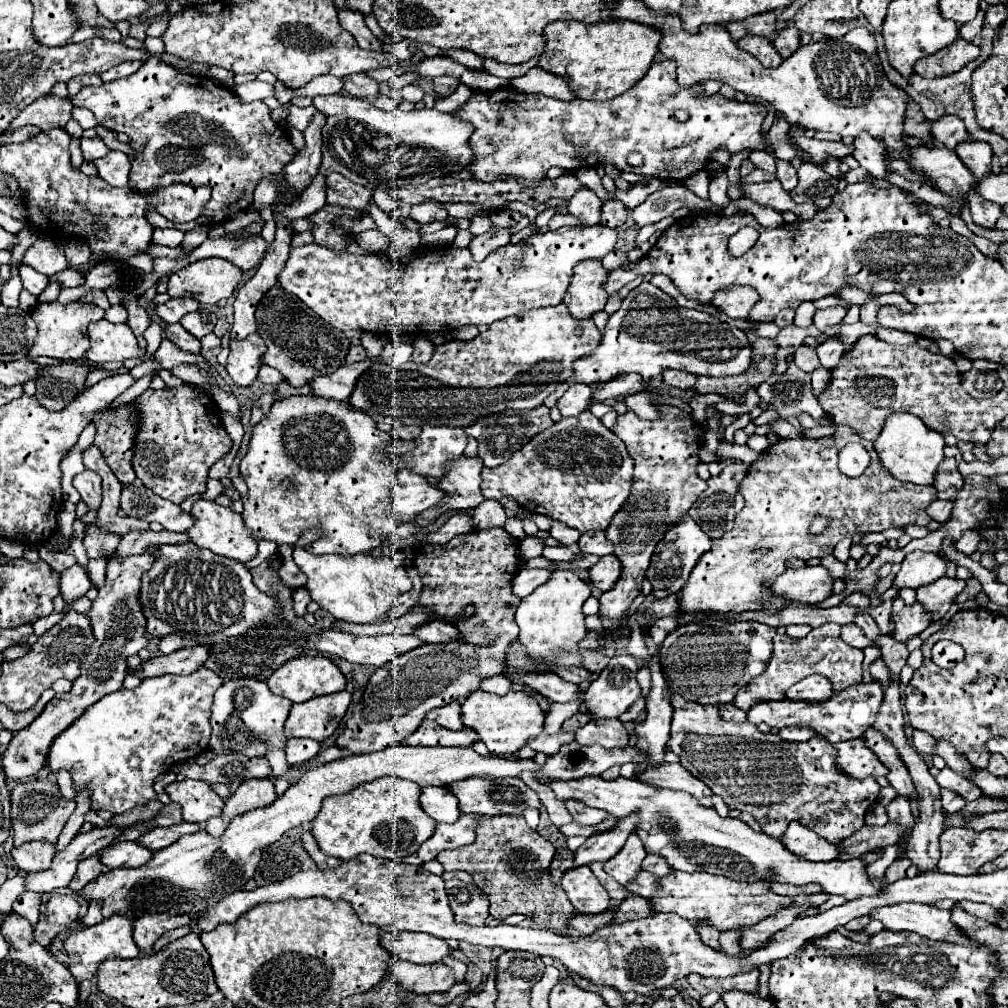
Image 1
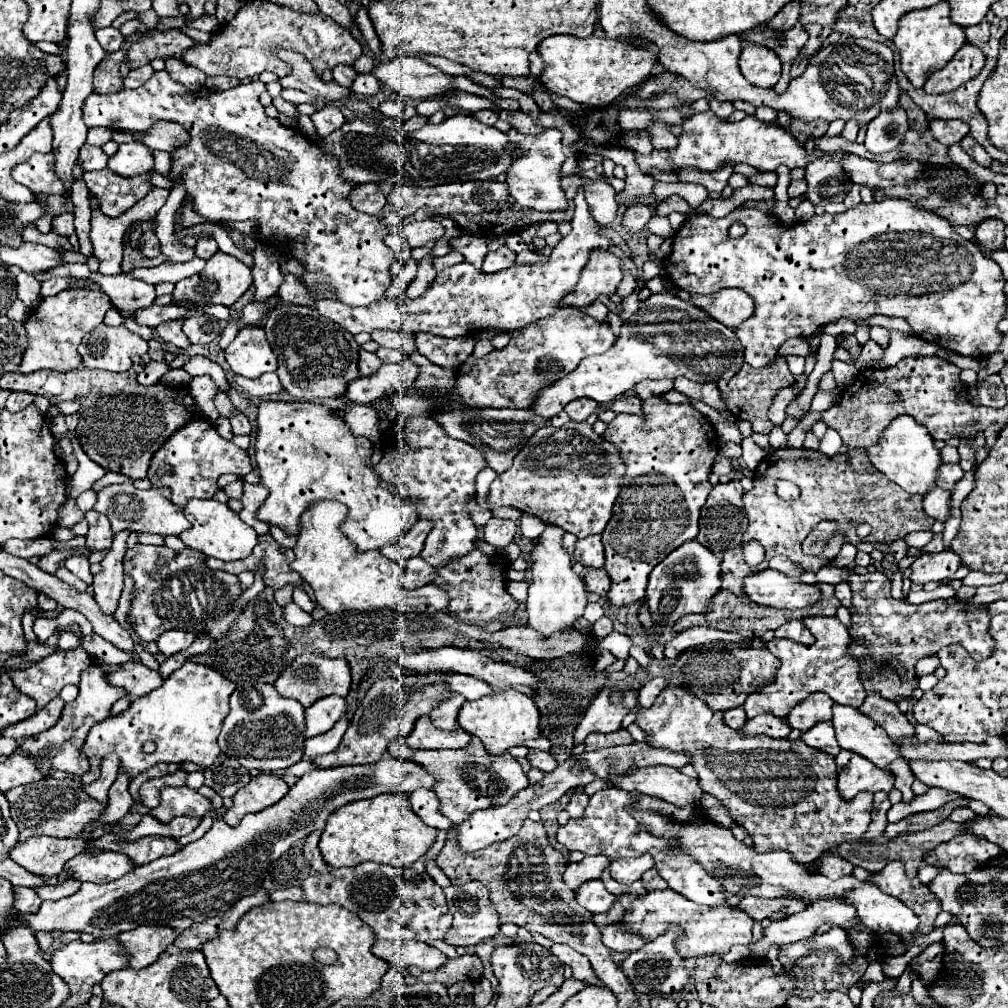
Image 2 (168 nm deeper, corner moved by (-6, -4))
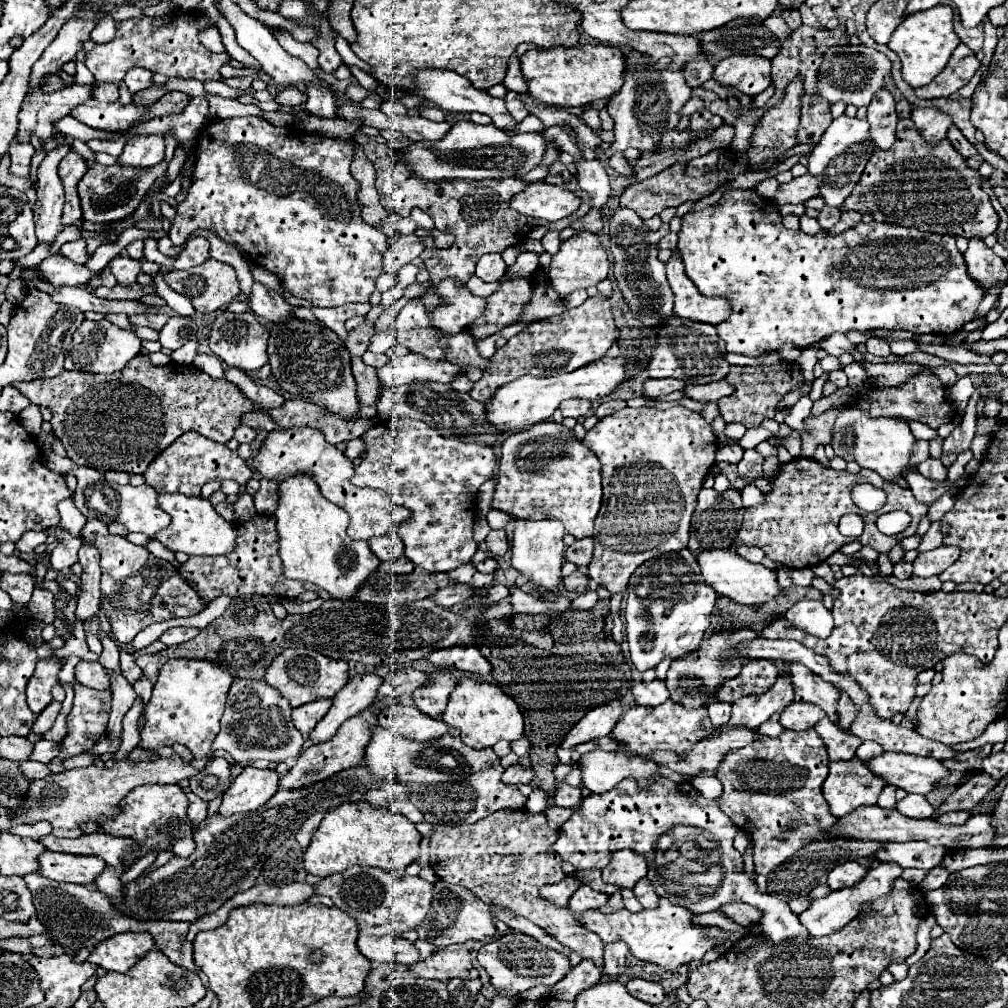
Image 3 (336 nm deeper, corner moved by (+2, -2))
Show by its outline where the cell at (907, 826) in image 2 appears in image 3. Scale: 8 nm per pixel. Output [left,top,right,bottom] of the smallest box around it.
[937,772,997,814]

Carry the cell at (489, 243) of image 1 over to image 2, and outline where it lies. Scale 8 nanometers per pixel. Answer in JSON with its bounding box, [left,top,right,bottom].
[483,246,515,274]

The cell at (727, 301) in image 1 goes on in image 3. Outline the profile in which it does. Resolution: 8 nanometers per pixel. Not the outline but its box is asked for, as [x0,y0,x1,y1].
[667,252,731,326]

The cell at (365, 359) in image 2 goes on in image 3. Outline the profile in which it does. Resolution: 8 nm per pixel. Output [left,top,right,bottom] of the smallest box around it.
[351,356,379,404]

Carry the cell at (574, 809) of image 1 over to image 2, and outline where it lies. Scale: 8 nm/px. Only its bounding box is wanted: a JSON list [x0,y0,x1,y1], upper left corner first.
[565,792,589,818]

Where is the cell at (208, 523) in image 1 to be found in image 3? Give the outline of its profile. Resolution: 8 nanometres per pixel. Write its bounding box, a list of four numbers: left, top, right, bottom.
[155,494,237,556]

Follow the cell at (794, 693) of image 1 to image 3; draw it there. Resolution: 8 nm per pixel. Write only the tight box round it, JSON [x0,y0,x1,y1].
[779,702,825,730]

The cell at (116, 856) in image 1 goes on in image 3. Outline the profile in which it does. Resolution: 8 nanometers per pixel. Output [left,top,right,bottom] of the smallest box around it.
[39,852,105,884]

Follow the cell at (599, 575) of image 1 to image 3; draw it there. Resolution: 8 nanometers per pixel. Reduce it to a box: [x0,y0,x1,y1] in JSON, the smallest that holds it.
[563,572,589,594]

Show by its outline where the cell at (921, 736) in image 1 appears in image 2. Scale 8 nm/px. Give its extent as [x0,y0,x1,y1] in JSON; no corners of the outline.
[859,694,915,738]

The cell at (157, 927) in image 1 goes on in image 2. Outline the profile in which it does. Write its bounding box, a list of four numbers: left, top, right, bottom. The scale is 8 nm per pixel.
[115,926,179,970]

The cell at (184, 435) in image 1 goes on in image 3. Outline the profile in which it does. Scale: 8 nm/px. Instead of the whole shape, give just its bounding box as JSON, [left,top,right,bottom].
[145,432,253,496]

